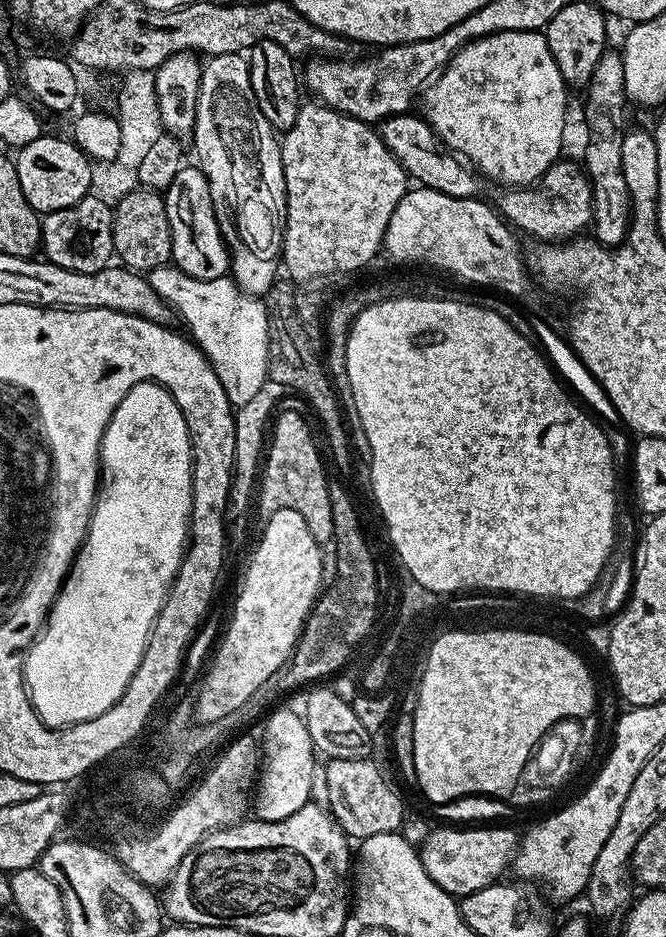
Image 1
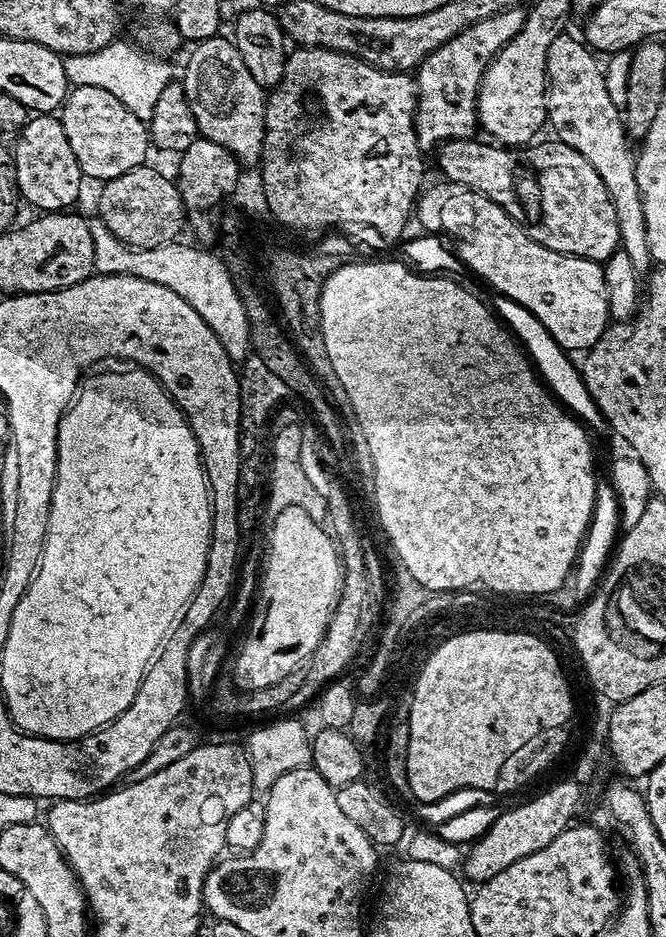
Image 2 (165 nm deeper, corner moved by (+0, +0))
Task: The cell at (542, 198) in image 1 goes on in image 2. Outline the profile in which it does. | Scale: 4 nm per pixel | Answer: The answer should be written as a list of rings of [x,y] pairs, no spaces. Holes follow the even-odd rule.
[[[480,138],[470,140],[448,140],[435,149],[436,164],[445,181],[450,184],[461,184],[472,192],[490,198],[514,222],[524,228],[524,233],[534,242],[546,246],[550,250],[558,250],[562,254],[581,256],[587,260],[605,262],[620,248],[618,234],[618,218],[614,214],[614,202],[610,202],[610,194],[598,178],[598,170],[562,141],[549,138],[545,144],[533,143],[531,146],[501,146],[495,142],[483,144]]]

